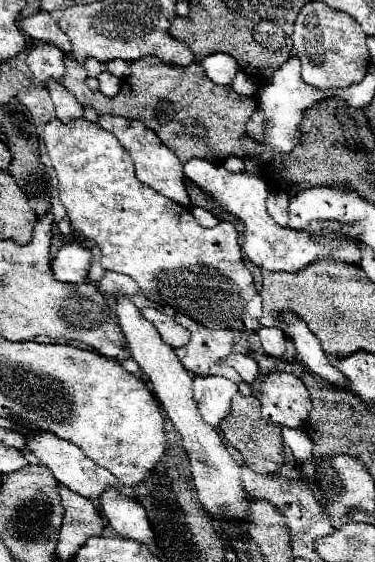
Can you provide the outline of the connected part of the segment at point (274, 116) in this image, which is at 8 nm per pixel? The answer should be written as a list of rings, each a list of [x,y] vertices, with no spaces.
[[[290,57],[256,95],[258,107],[264,111],[264,117],[268,119],[268,125],[264,127],[266,129],[266,139],[262,143],[258,143],[254,157],[260,159],[260,161],[270,161],[274,151],[280,151],[280,153],[292,151],[296,147],[296,139],[300,135],[302,111],[306,107],[310,107],[312,103],[316,103],[320,99],[326,99],[328,95],[332,95],[332,89],[324,91],[324,89],[308,87],[308,83],[304,83],[302,75],[300,75],[300,59]]]

